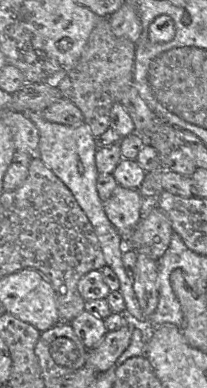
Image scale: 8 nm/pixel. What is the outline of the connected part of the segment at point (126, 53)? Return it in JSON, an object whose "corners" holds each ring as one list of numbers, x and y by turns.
{"corners":[[100,18,93,28,77,64,58,85,63,98,71,101,82,112,84,122,96,138,110,128,110,112,114,103,120,102,122,92,134,85,136,44,116,36,108,18]]}

